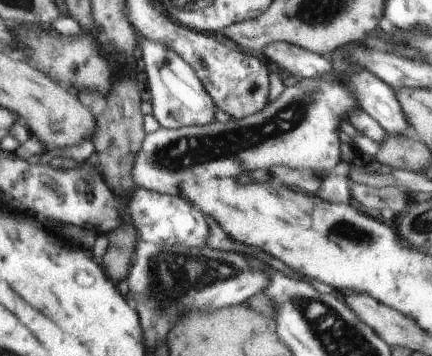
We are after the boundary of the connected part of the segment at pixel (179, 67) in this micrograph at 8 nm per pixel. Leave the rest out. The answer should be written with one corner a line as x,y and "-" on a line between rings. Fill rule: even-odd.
140,36
138,48
137,55
143,60
144,72
147,77
147,97
152,105
152,115
159,120
159,124
163,128
175,130
211,124
218,107
197,76
193,66
179,56
175,50
146,37

